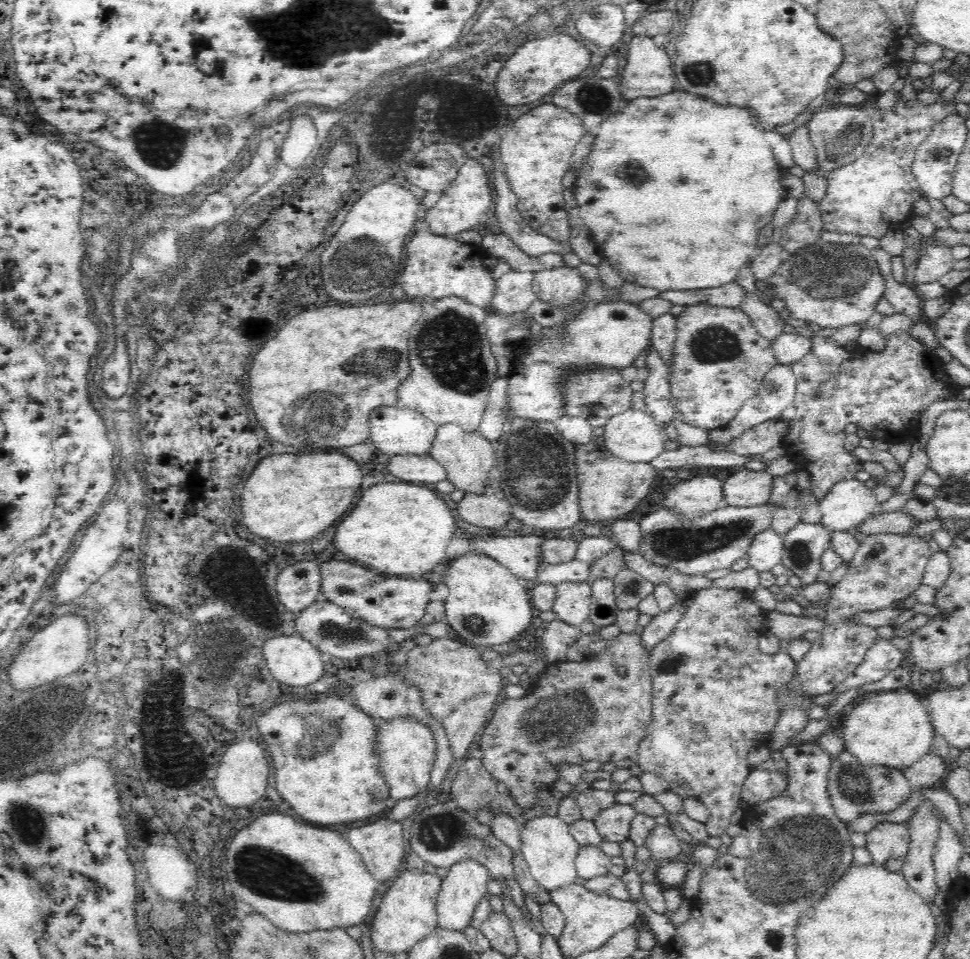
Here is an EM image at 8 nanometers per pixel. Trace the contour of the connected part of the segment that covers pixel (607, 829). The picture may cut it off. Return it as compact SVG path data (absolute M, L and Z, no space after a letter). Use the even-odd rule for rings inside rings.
M617 802L614 806L602 810L593 823L603 840L621 843L629 839L631 820L636 813L631 804Z

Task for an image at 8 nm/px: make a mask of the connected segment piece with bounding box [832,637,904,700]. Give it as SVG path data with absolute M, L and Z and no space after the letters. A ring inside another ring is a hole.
M879 637L868 649L866 656L864 656L864 660L858 664L858 668L855 668L854 672L846 677L846 680L843 680L836 688L834 688L834 691L832 691L832 694L835 696L834 700L836 699L837 694L846 692L846 690L850 690L850 688L861 687L863 684L870 684L871 682L882 680L886 674L890 674L892 670L901 666L900 663L903 658L904 655L896 646L892 645L890 641Z

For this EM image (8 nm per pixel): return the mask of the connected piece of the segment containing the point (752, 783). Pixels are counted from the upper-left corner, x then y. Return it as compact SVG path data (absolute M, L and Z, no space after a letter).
M754 769L742 785L741 800L749 806L780 796L787 787L786 773L777 770Z

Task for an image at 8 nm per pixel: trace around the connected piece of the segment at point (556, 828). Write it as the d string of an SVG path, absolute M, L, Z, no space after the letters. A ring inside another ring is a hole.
M557 814L536 816L526 822L520 830L520 852L524 855L532 877L542 888L551 891L561 886L574 884L577 878L574 860L581 844L574 839L566 824Z

